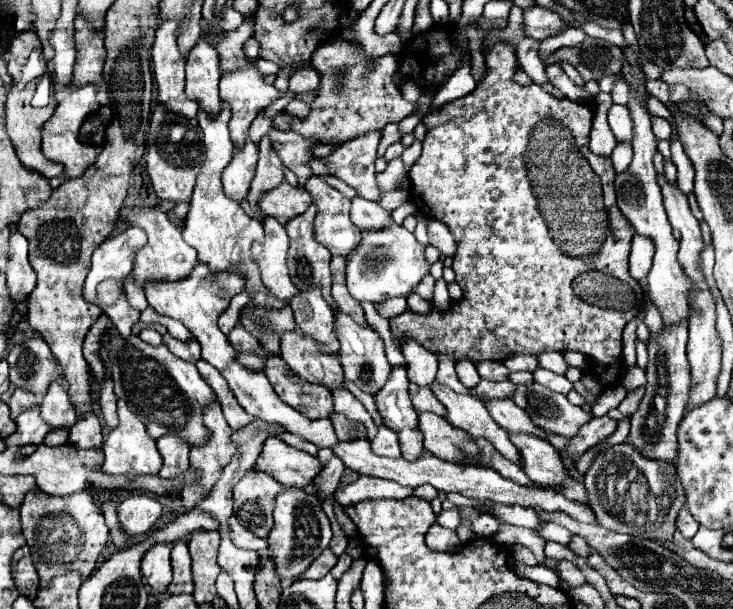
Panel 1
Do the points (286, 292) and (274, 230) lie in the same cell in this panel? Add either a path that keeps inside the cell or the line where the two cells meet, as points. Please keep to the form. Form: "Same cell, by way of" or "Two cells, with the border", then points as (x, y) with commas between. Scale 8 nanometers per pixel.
Same cell, by way of (283, 283)

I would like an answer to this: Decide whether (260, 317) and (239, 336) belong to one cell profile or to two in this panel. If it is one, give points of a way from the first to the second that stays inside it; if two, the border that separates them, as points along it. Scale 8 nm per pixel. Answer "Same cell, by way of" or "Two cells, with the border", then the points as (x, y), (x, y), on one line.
Two cells, with the border (239, 321), (242, 321), (242, 324), (248, 329), (248, 332), (250, 332), (250, 334), (253, 334), (258, 339), (258, 342), (260, 343), (260, 350)

